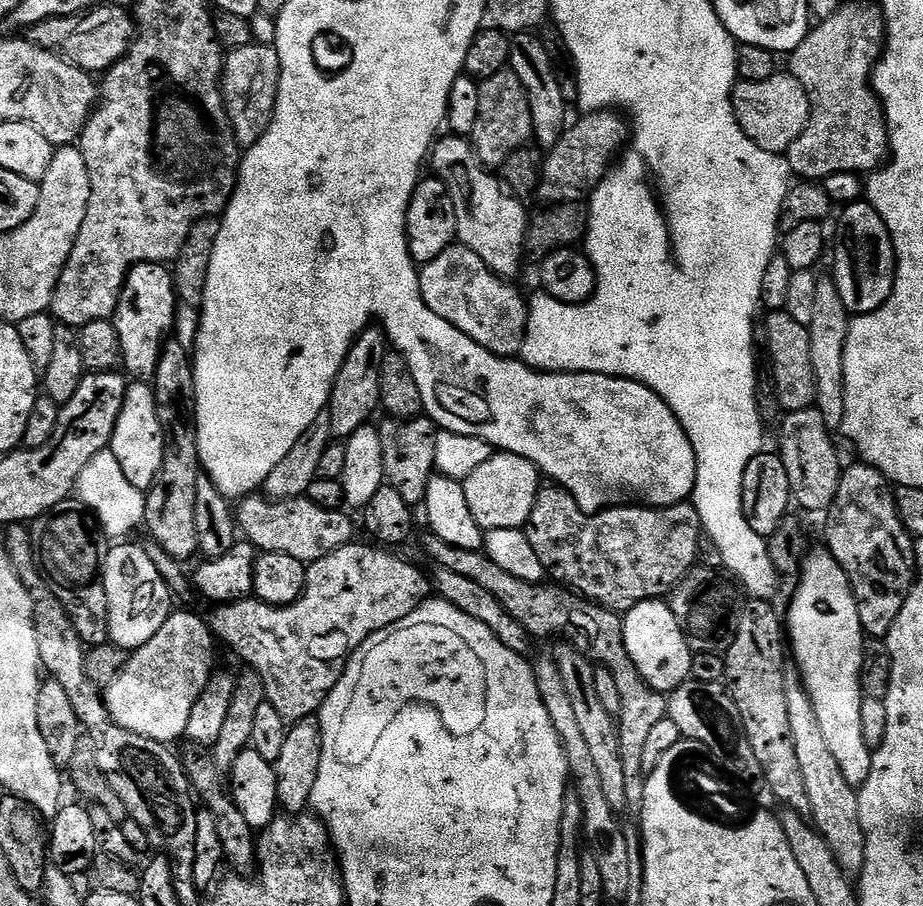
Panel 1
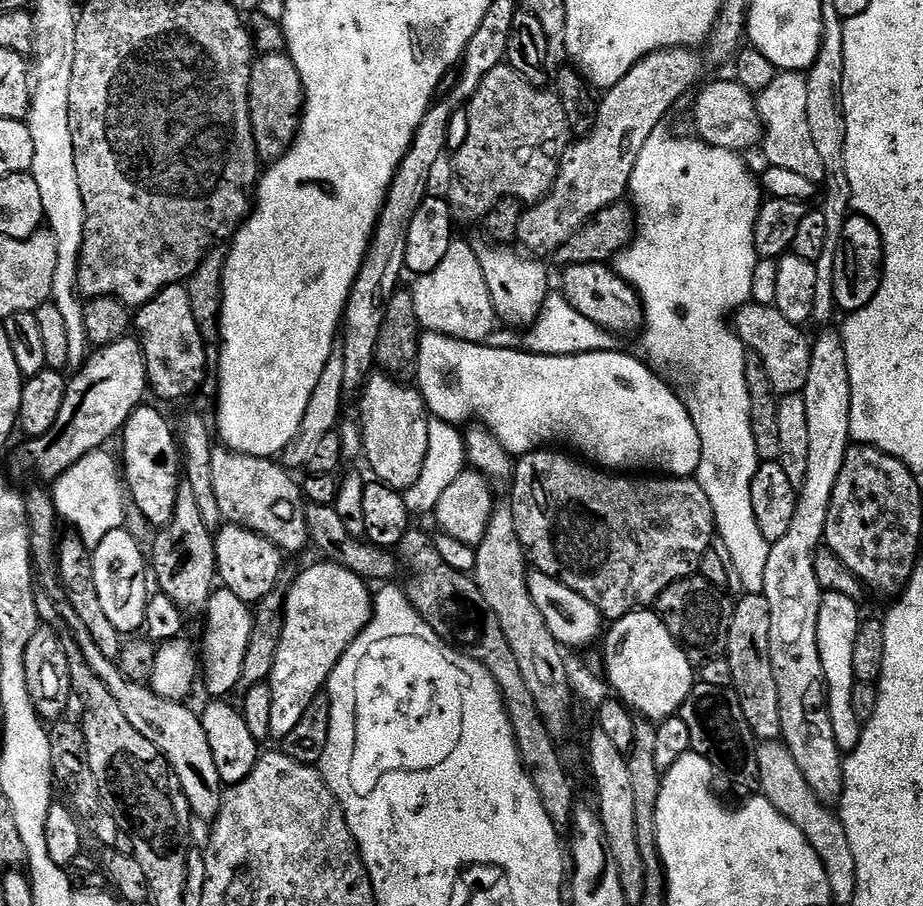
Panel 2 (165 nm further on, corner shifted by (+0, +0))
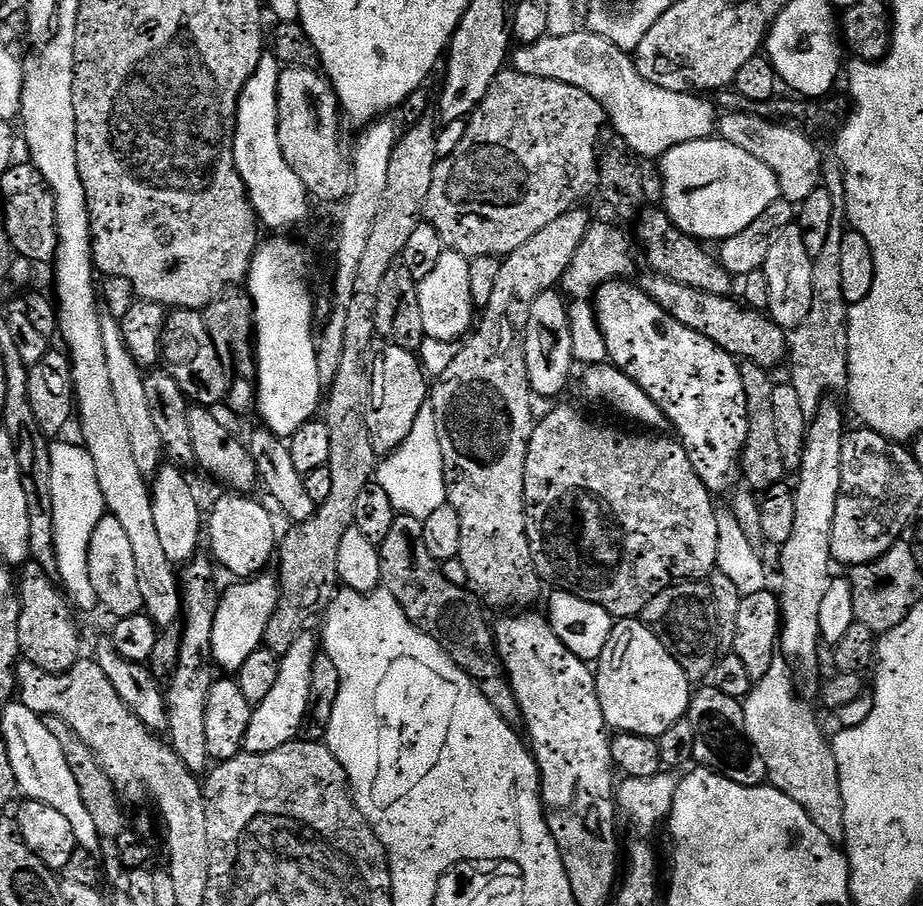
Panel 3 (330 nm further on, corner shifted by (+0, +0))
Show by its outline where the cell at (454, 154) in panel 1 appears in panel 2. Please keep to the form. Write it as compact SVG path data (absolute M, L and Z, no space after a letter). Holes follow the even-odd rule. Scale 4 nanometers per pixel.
M495 242L487 243L475 245L476 257L482 266L482 274L486 274L490 302L494 306L499 323L517 330L527 329L538 318L550 294L548 272L540 265L543 263L539 259L528 254L519 256L514 250L515 247L501 246Z

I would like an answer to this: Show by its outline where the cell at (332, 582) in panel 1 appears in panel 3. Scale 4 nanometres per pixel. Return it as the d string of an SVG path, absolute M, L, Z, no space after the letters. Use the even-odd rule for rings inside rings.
M305 634L280 656L278 679L274 682L274 690L262 698L260 704L252 709L250 726L246 730L244 752L266 754L270 750L278 750L278 746L286 746L286 742L297 739L302 726L302 718L306 718L306 710L310 702L310 670L314 666L314 658L318 654L318 640L312 634Z

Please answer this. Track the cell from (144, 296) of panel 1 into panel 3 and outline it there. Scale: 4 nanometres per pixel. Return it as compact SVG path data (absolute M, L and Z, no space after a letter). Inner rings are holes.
M177 308L167 313L164 333L160 339L162 368L174 378L185 396L196 406L225 403L230 373L218 358L214 342L210 342L210 330L206 330L203 311L194 308Z

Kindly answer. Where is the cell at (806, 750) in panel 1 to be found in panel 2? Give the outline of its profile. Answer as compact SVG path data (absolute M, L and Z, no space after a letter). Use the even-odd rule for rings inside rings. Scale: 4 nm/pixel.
M839 331L824 332L817 340L811 341L812 357L810 358L810 378L806 378L806 386L802 393L806 402L806 434L810 434L810 458L806 458L806 482L798 489L794 518L791 519L790 530L778 542L771 544L770 558L766 558L766 574L764 575L763 595L766 602L770 602L770 634L768 635L768 653L770 654L770 666L774 666L774 682L778 682L778 706L780 707L780 734L785 748L790 750L794 762L798 762L798 770L802 770L802 778L823 804L835 805L839 801L844 789L844 756L840 751L838 742L834 742L834 726L830 722L830 710L828 709L828 683L822 670L822 654L818 650L818 610L822 589L816 571L814 570L814 557L816 549L821 547L826 530L826 514L830 510L830 498L834 494L834 482L838 482L838 473L842 471L842 462L846 458L850 445L853 443L850 434L850 370L846 366L846 350L844 349L844 337Z

